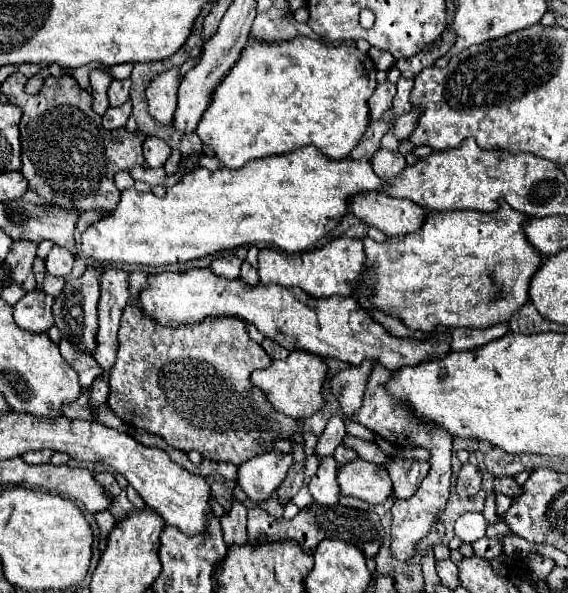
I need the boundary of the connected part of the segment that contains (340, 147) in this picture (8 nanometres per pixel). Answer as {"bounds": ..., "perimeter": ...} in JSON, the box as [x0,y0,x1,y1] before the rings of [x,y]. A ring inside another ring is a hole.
{"bounds":[198,36,376,168],"perimeter":[[[296,36],[294,40],[288,40],[284,44],[264,44],[264,42],[250,42],[238,64],[228,72],[228,76],[222,80],[222,84],[218,86],[216,90],[216,98],[212,96],[212,104],[208,106],[208,110],[204,112],[200,124],[198,124],[198,136],[204,144],[208,144],[216,156],[222,160],[224,166],[228,168],[240,168],[242,164],[246,164],[248,160],[256,160],[256,158],[262,158],[262,156],[274,156],[274,154],[284,154],[284,152],[292,152],[292,150],[298,150],[302,146],[318,146],[328,158],[334,158],[334,160],[342,160],[342,158],[348,158],[348,154],[352,152],[352,148],[360,142],[360,138],[364,136],[368,124],[370,124],[370,110],[368,110],[368,98],[372,96],[372,92],[376,90],[376,66],[374,62],[370,60],[370,56],[362,54],[356,46],[326,46],[318,40],[312,40],[312,38],[306,38],[306,36]]]}

